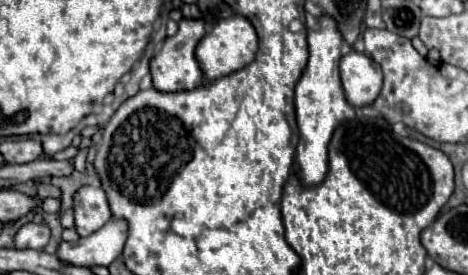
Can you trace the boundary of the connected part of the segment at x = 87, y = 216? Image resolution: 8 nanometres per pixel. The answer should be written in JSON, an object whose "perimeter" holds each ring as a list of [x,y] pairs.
{"perimeter":[[[81,186],[73,194],[73,210],[75,210],[75,228],[79,236],[93,234],[113,216],[107,202],[107,194],[101,186]]]}

